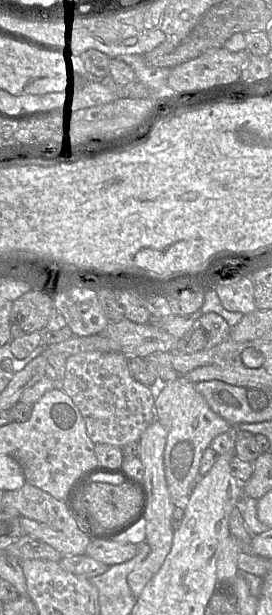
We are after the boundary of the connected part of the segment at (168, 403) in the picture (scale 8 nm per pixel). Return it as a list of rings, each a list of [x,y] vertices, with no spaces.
[[[188,380],[159,383],[154,403],[155,420],[167,430],[164,471],[168,490],[175,506],[183,509],[183,503],[186,501],[187,504],[187,499],[199,478],[199,466],[204,451],[215,437],[232,427],[209,407],[194,384]]]

